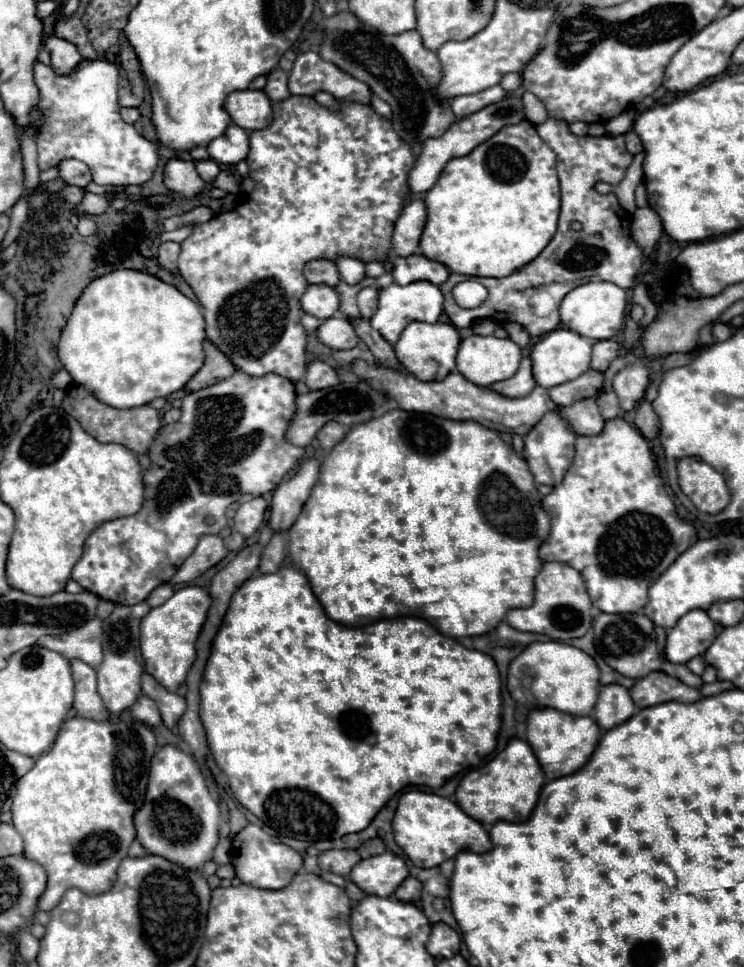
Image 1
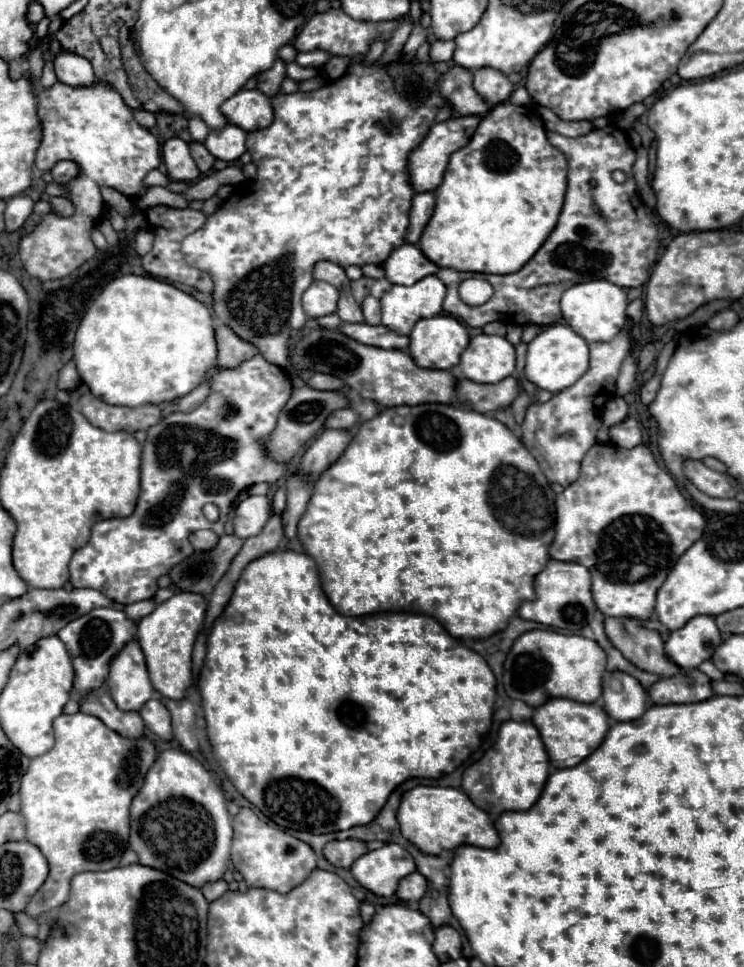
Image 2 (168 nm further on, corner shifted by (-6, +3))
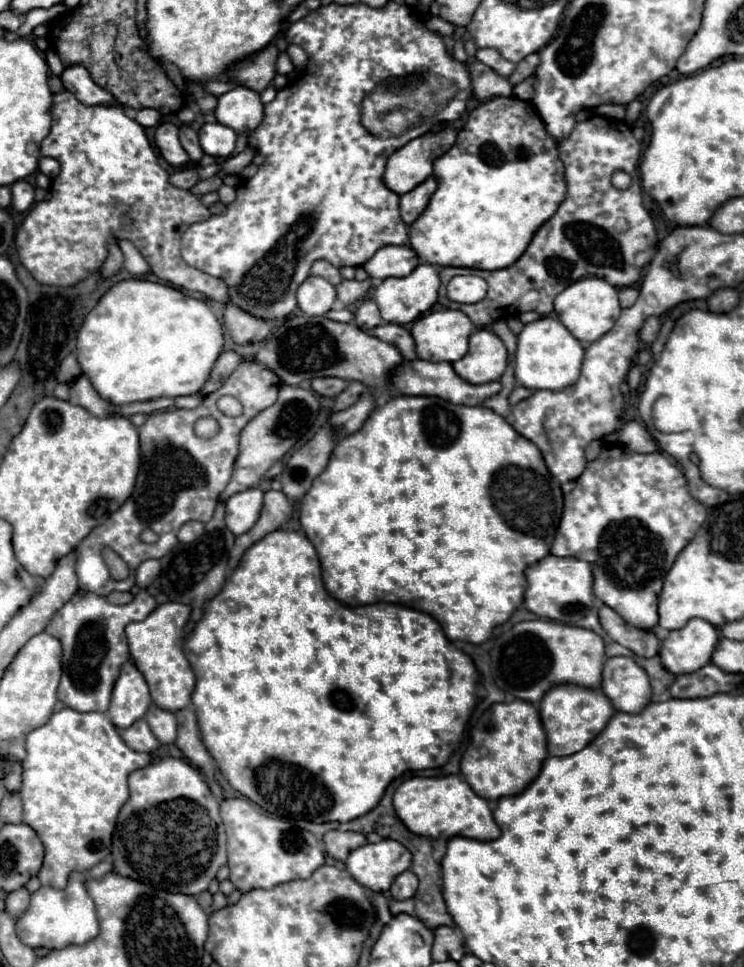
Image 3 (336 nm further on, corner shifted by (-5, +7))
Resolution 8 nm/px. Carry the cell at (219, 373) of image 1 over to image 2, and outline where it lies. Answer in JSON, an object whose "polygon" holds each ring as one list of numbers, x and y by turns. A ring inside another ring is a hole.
{"polygon":[[226,325,216,327,216,341,218,341,218,365,224,369,238,367,242,361,258,353,254,345,242,341,232,329,226,329]]}

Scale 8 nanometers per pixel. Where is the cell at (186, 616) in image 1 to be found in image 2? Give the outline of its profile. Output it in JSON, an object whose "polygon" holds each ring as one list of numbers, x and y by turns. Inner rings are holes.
{"polygon":[[178,593,160,603,150,615,138,621,138,645,146,657,146,667,154,689,166,699,184,699,192,683,192,647,202,627,206,599,196,593]]}

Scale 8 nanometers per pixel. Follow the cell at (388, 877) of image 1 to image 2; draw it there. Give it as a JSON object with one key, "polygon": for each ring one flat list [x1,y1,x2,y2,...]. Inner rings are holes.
{"polygon":[[386,843,376,851,368,851,350,867,354,879,380,897,392,897,398,881,414,871,416,865,412,855,396,843]]}

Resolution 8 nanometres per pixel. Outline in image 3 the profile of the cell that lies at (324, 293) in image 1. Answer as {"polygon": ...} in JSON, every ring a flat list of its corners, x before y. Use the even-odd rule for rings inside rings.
{"polygon":[[307,277,297,289,297,303,305,315,325,315,335,303,335,287,323,277]]}

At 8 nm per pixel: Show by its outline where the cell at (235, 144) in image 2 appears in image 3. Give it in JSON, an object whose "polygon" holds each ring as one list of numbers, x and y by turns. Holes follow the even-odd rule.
{"polygon":[[205,123,199,131,201,147,207,155,227,159,237,143,237,133,221,123]]}

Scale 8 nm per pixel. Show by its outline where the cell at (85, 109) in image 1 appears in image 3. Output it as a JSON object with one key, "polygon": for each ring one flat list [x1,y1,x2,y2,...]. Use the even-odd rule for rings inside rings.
{"polygon":[[71,91,53,95,51,117,51,133,41,143,41,155,57,159,61,173,53,179,51,199,37,203,17,229,15,247,25,269,39,283,71,287,101,267,109,239,129,239,161,281,227,303,227,285,187,265,179,253,185,229,209,219,211,211,199,197,169,183,169,173,157,163,145,129,127,117,121,105,89,107]]}

